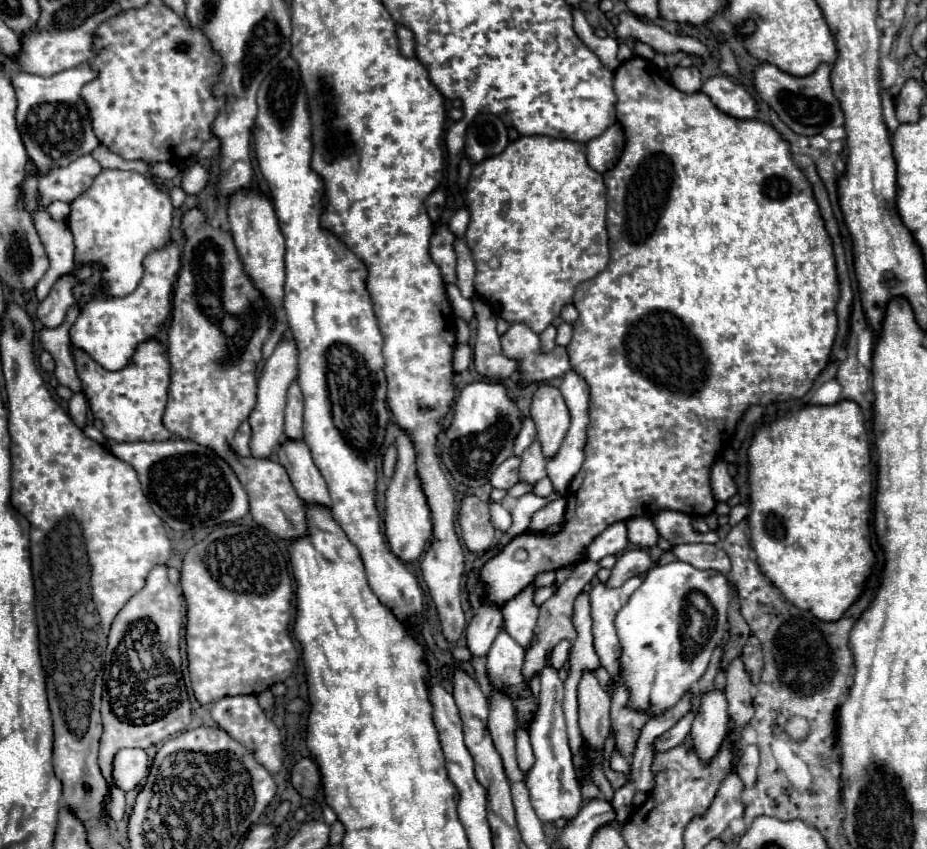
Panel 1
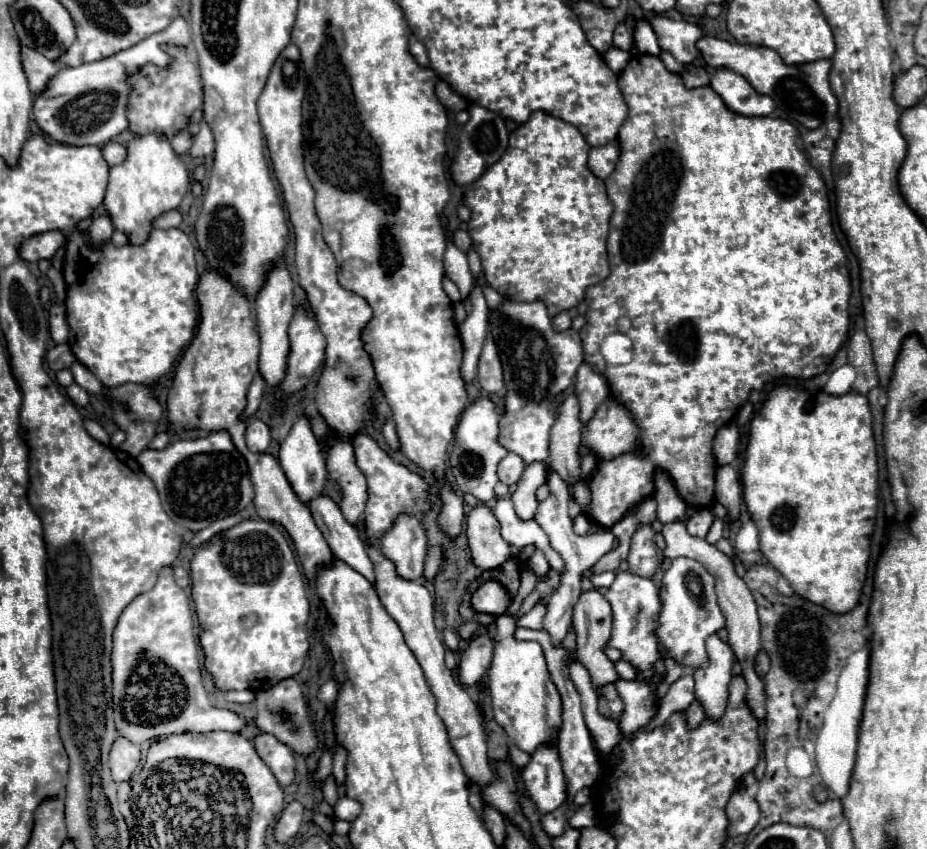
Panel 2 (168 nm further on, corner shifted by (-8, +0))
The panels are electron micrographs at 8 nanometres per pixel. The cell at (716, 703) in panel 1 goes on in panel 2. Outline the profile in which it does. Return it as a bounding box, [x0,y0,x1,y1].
[695,635,733,719]

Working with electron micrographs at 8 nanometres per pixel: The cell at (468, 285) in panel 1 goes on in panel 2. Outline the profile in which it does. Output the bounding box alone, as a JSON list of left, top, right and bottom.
[453,229,471,251]

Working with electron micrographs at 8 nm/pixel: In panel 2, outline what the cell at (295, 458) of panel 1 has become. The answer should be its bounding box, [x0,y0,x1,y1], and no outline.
[309,495,375,585]

